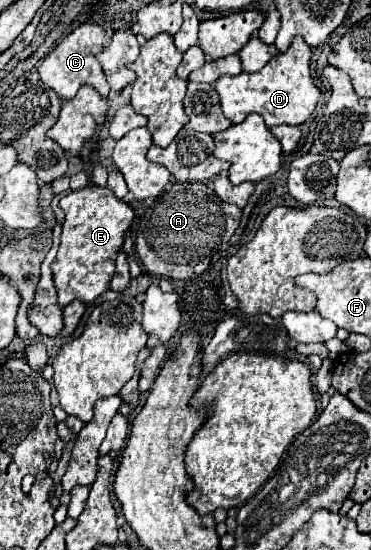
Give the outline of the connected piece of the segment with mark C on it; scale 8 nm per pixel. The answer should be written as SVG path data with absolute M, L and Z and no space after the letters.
M82 23L78 25L72 33L68 33L40 63L38 73L40 79L52 87L62 99L70 99L76 95L80 85L94 85L96 91L102 97L108 97L110 93L110 85L106 83L106 77L102 73L102 67L96 59L96 53L100 53L102 49L106 49L110 45L110 35L96 23Z

